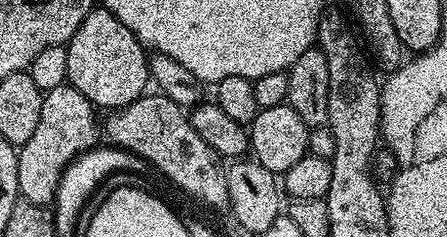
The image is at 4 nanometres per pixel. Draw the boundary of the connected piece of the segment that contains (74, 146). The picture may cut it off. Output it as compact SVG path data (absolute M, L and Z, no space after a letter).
M64 82L58 89L44 92L42 113L38 116L38 125L30 141L18 148L18 189L19 198L25 203L33 203L39 207L55 204L58 185L62 181L64 171L79 155L91 151L101 142L102 127L96 124L97 108L92 106L78 89Z

